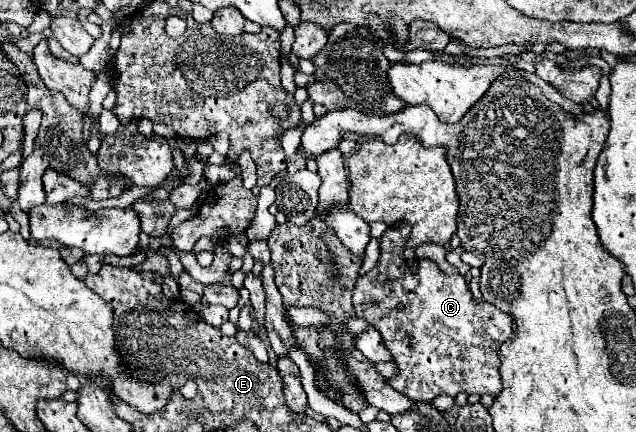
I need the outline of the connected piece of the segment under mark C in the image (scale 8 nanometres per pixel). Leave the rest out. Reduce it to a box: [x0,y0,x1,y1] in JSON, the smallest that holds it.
[352,226,512,402]

